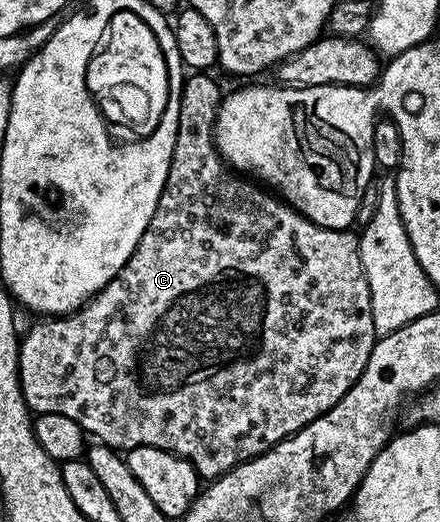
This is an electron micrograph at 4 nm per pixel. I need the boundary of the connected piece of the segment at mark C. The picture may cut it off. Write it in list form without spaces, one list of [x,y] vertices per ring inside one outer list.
[[[195,71],[183,82],[177,139],[173,143],[169,175],[165,179],[161,199],[157,199],[157,211],[153,211],[153,219],[149,219],[145,235],[141,235],[125,267],[77,312],[36,320],[39,322],[27,334],[22,334],[19,343],[19,382],[27,408],[32,414],[66,415],[83,428],[84,434],[92,438],[95,436],[96,442],[110,445],[116,451],[157,447],[175,453],[184,457],[203,479],[222,477],[242,461],[252,461],[266,449],[272,449],[285,438],[292,437],[298,429],[313,423],[313,419],[328,413],[347,394],[349,387],[357,383],[361,371],[365,371],[365,363],[369,363],[369,355],[377,340],[369,279],[359,254],[360,238],[345,229],[326,229],[314,225],[286,201],[272,195],[254,180],[240,175],[224,161],[219,148],[215,146],[215,120],[219,114],[221,92],[211,76],[207,71]]]

